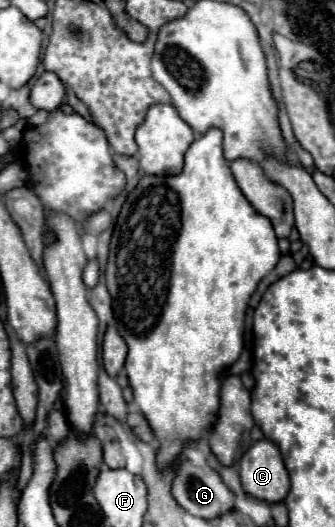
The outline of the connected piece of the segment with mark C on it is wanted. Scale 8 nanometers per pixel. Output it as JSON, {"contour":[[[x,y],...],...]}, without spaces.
{"contour":[[[270,440],[252,444],[240,460],[240,482],[248,496],[268,504],[282,502],[290,490],[290,478],[280,450]]]}

